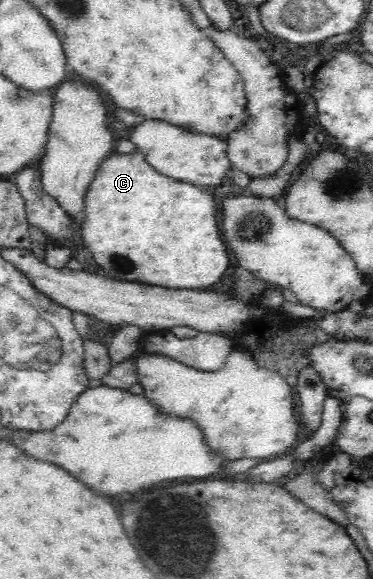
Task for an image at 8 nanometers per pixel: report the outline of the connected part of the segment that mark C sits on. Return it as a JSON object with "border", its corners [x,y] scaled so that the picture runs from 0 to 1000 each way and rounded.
{"border":[[[367,259],[287,271],[225,351],[217,413],[292,478],[501,501],[576,491],[614,463],[571,339],[539,321],[421,297]]]}

